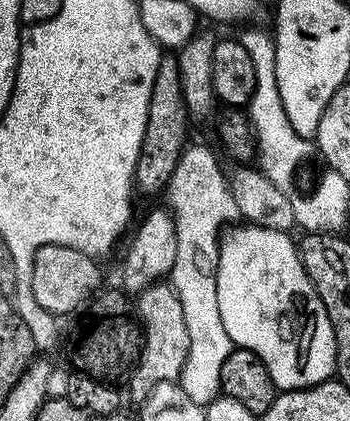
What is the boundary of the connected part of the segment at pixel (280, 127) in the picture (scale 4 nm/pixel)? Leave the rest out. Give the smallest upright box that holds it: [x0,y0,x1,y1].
[240,31,315,189]

